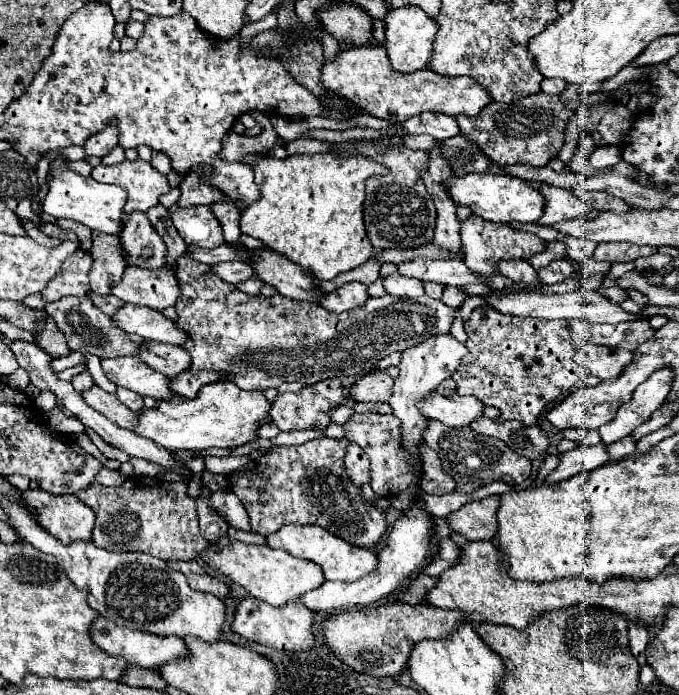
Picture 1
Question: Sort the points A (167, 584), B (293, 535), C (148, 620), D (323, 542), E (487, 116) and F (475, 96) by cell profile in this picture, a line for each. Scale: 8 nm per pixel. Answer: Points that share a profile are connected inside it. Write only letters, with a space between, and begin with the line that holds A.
A C
B D
E
F

